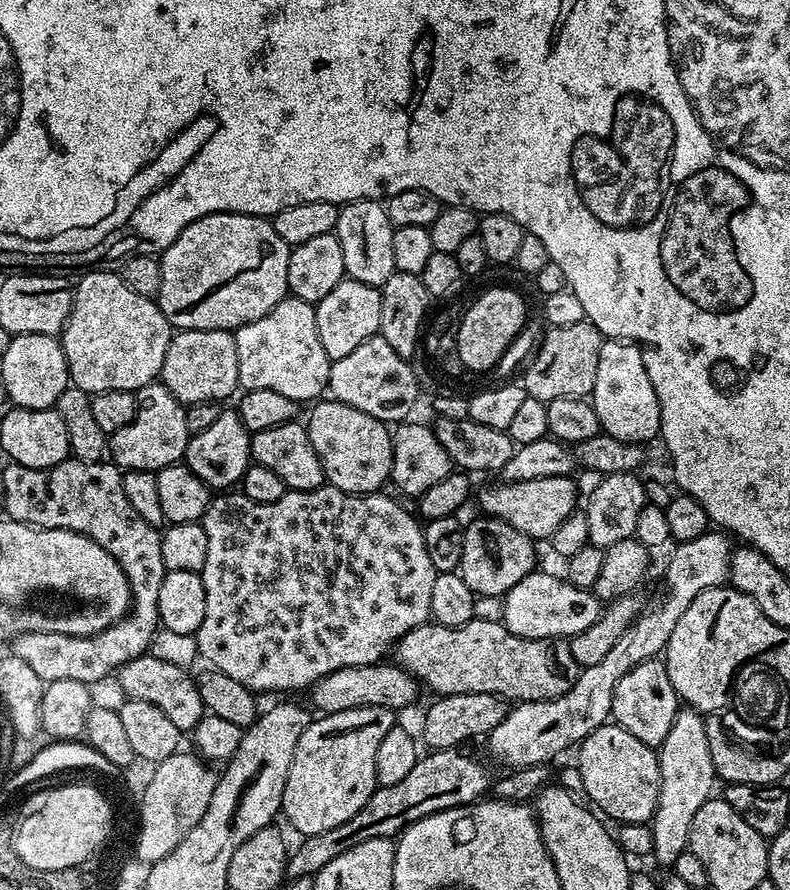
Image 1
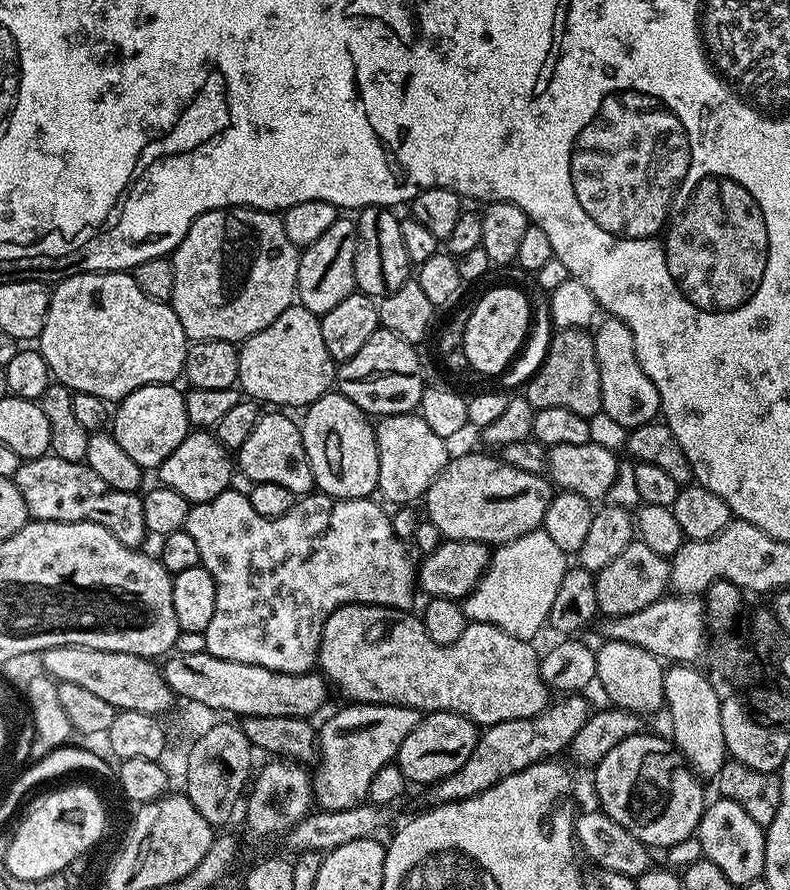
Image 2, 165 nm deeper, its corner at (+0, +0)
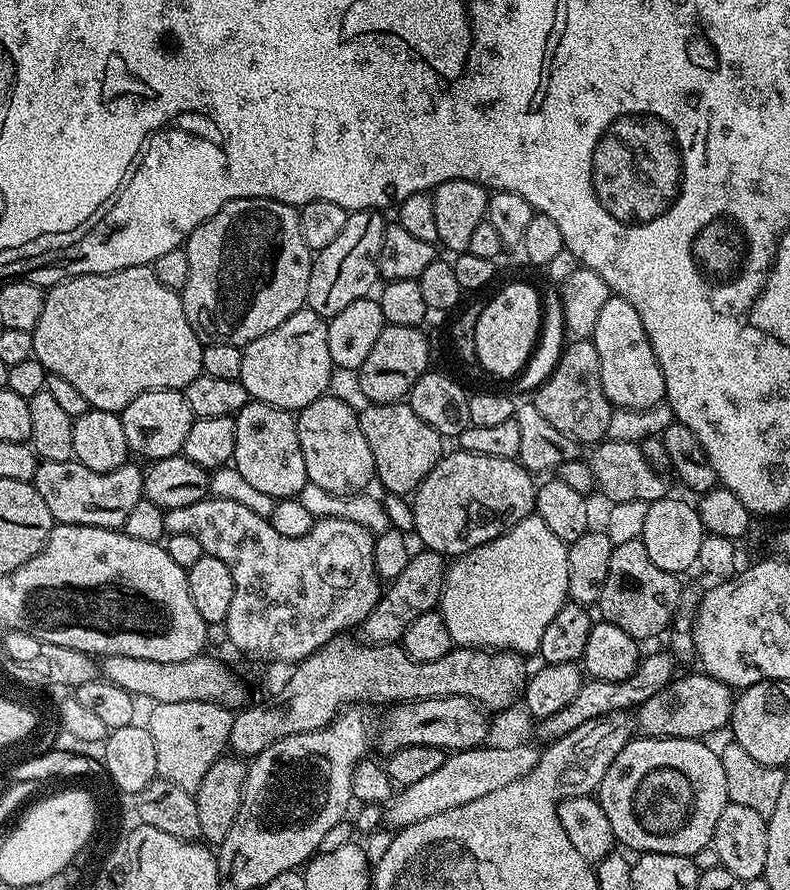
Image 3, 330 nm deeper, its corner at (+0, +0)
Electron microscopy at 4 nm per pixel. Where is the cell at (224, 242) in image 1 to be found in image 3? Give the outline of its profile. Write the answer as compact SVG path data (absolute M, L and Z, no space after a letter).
M238 200L235 201L234 208L236 208L236 213L233 216L228 216L229 214L209 216L208 221L201 224L188 237L186 251L188 261L190 262L190 278L182 290L182 299L184 309L186 310L186 318L191 322L192 327L196 329L197 333L203 334L205 337L208 335L207 339L209 341L218 344L233 344L243 349L250 342L254 342L258 338L270 334L278 326L282 326L282 322L286 322L286 318L290 318L290 314L294 314L298 309L305 307L308 298L314 253L311 248L306 246L306 238L302 238L300 213L293 205L283 204L277 200Z

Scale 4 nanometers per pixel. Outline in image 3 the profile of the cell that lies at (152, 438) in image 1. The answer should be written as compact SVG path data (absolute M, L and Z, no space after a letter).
M163 388L146 394L138 394L134 402L130 402L119 413L122 430L126 430L126 442L133 453L145 456L148 462L162 458L181 455L184 443L190 434L194 419L190 410L190 402L186 402L183 391L175 388Z

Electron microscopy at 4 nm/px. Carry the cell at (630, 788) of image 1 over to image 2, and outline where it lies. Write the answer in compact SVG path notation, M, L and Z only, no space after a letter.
M647 734L626 738L622 742L618 742L618 746L614 746L614 750L610 750L610 754L606 754L606 758L602 758L595 764L595 772L596 796L600 799L599 807L611 820L618 822L618 826L630 830L630 834L634 834L634 838L638 838L642 843L648 845L649 849L667 850L676 843L694 836L706 807L704 788L700 785L703 783L688 767L671 739L664 737L663 740L660 736L647 736Z

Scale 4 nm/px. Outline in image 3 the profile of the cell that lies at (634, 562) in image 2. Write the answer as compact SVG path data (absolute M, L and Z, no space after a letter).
M631 540L615 545L612 549L610 570L604 579L598 609L605 621L618 630L626 630L630 638L645 642L659 632L669 631L672 619L679 606L679 594L682 589L677 573L667 572L654 564L646 550L643 540Z

